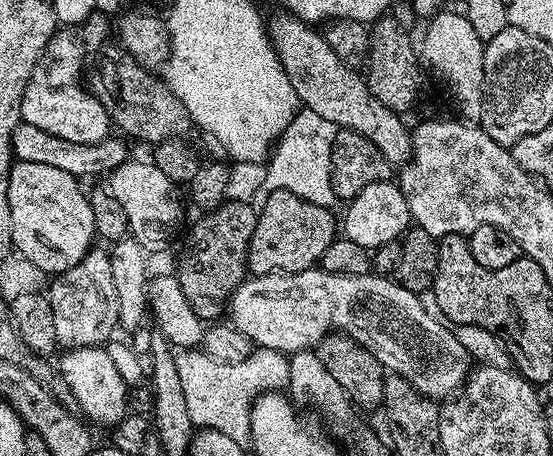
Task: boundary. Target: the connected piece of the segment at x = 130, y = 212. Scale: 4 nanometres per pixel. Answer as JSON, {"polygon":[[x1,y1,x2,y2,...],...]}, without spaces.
{"polygon":[[127,159,124,165,118,166,108,177,108,190,111,195,116,197,116,201,124,208,126,222,131,238,134,238,147,253,162,253,168,247,168,239,174,234,180,221,180,201,176,195,177,186,170,178,165,176,152,161,134,161]]}

